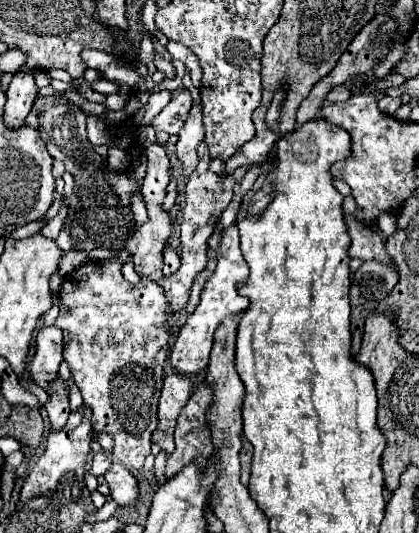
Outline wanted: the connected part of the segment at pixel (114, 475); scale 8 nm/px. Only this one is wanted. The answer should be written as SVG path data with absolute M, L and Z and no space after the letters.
M118 461L112 463L110 471L106 471L106 481L110 487L112 499L122 507L132 507L140 497L140 487L136 477Z

